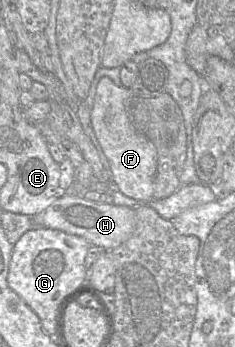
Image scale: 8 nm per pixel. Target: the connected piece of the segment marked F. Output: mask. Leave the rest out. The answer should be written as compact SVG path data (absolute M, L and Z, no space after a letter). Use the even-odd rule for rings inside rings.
M108 77L100 78L90 111L91 124L108 160L112 184L127 197L147 203L153 199L154 194L157 150L153 142L139 133L131 123L129 101L132 97L131 89L115 85Z

